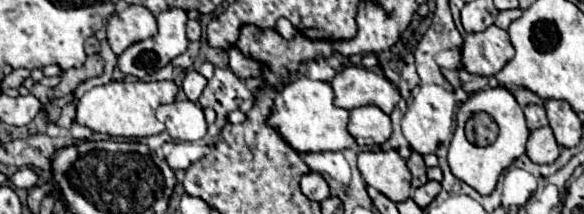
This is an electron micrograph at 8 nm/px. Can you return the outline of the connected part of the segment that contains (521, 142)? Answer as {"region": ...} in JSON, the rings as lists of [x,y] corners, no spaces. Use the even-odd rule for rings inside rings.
{"region":[[[493,87],[493,89],[481,91],[477,97],[471,97],[469,101],[465,101],[459,107],[459,111],[457,111],[457,129],[455,129],[455,135],[451,139],[451,149],[449,149],[449,167],[451,167],[451,173],[457,179],[465,181],[469,187],[473,187],[479,195],[491,195],[495,191],[495,187],[497,187],[497,181],[499,181],[501,173],[517,157],[521,157],[525,153],[527,139],[529,139],[529,129],[527,129],[527,123],[525,123],[523,109],[515,101],[515,97],[505,87]],[[477,111],[489,113],[497,121],[497,125],[499,125],[497,141],[491,143],[489,147],[477,147],[477,145],[471,145],[465,139],[465,133],[463,133],[465,121],[473,113],[477,113]]]}

